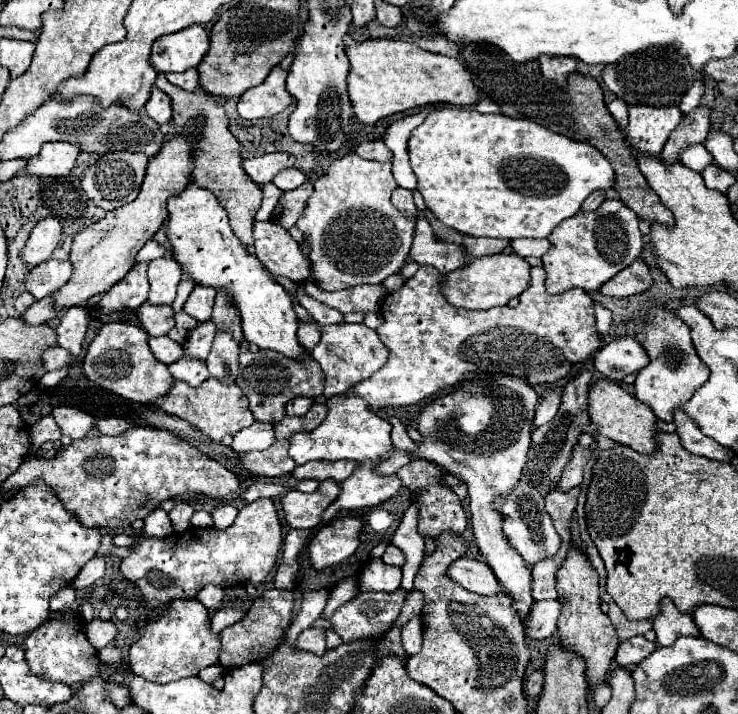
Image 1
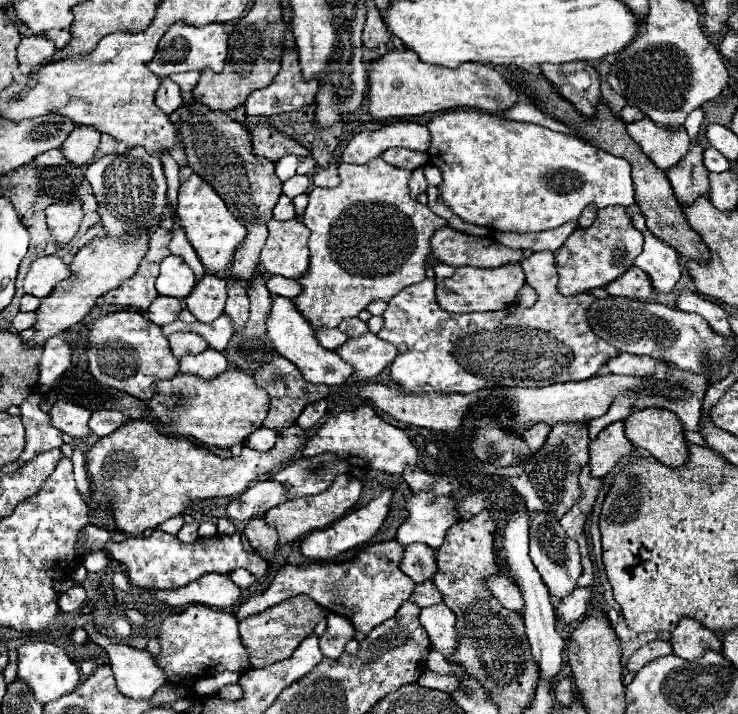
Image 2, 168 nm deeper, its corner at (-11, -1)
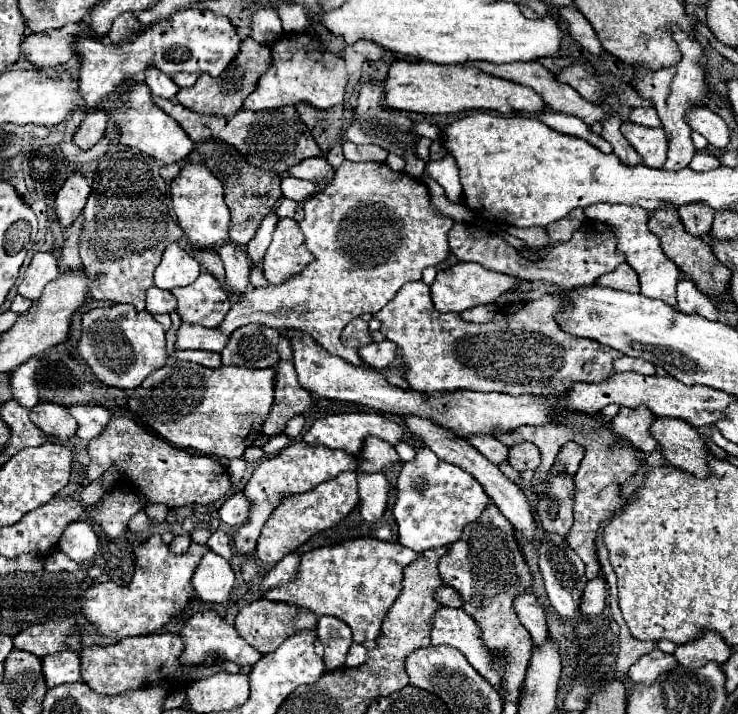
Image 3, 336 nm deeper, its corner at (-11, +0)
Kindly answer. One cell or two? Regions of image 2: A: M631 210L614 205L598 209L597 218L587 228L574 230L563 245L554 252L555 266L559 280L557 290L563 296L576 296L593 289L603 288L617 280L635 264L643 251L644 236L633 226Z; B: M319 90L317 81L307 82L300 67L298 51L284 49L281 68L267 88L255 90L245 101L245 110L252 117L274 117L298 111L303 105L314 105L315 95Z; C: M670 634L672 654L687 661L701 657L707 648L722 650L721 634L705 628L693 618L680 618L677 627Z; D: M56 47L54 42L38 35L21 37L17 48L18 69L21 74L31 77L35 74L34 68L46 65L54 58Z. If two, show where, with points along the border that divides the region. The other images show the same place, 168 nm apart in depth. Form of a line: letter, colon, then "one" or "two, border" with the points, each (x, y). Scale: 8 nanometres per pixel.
A: one
B: one
C: one
D: one

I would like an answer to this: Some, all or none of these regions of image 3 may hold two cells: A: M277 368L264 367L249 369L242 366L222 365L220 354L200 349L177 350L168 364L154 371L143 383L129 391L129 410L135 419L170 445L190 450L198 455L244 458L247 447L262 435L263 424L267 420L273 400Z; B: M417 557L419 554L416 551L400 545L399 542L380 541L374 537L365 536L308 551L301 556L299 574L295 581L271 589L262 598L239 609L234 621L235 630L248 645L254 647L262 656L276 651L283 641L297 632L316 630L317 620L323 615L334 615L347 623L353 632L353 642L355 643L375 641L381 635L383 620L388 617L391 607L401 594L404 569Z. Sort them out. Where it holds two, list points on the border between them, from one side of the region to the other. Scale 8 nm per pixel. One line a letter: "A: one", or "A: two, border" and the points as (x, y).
A: two, border (168, 364), (176, 360), (187, 360), (211, 368), (222, 365)
B: two, border (262, 597), (308, 609), (317, 618)

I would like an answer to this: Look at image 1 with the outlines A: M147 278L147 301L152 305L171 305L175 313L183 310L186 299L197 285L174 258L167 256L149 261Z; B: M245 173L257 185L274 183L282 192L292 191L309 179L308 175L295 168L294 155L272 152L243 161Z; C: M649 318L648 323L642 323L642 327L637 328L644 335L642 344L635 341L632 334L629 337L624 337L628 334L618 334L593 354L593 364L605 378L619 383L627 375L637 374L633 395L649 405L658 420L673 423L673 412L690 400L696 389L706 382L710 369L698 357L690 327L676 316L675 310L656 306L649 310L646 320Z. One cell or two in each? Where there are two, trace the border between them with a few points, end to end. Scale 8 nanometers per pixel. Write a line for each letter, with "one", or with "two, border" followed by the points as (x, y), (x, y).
A: two, border (182, 271), (176, 288), (171, 305)
B: two, border (294, 167), (289, 166), (280, 170), (271, 179), (271, 182)
C: two, border (642, 344), (641, 346), (647, 354), (648, 362), (637, 373)

